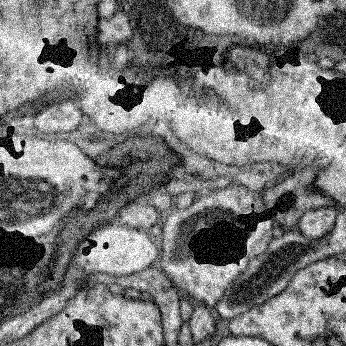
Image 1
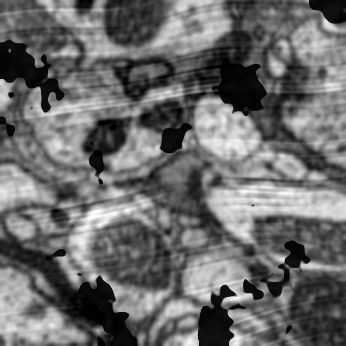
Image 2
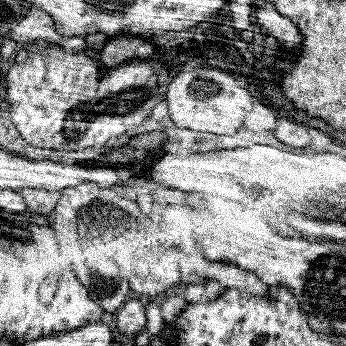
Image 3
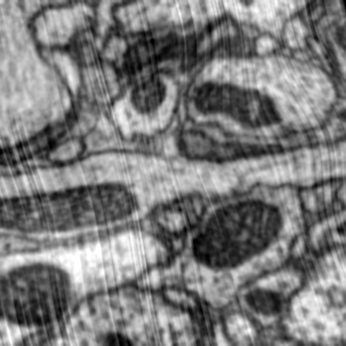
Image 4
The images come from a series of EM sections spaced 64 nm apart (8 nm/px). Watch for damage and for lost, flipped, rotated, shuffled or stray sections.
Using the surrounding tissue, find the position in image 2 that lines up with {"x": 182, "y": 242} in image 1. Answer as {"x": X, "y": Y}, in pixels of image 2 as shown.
{"x": 154, "y": 263}

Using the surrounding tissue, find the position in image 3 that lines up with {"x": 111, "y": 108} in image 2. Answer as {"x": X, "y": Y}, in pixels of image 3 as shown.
{"x": 74, "y": 95}

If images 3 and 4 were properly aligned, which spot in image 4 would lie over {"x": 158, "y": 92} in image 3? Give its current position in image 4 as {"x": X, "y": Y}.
{"x": 182, "y": 94}

